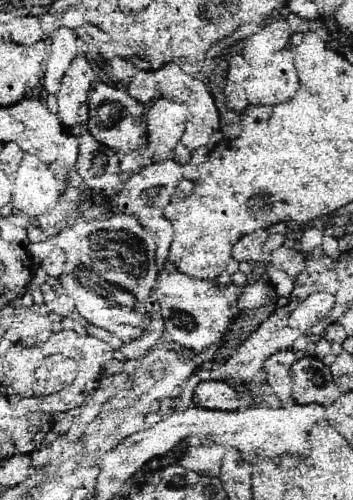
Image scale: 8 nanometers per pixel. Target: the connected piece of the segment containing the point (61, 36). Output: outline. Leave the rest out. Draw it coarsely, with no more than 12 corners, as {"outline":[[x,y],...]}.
{"outline":[[62,25],[54,33],[42,87],[56,93],[76,57],[78,39]]}

